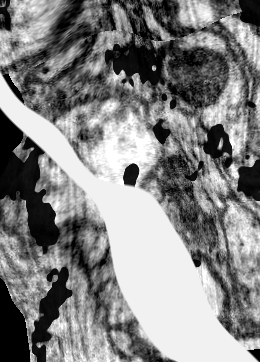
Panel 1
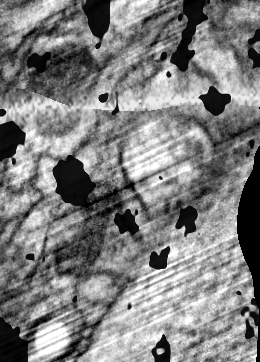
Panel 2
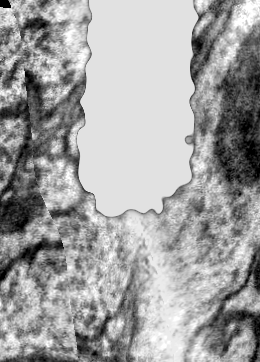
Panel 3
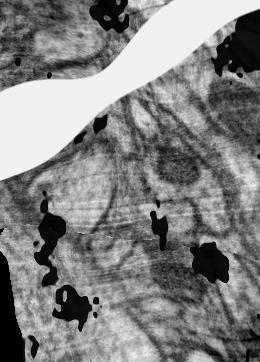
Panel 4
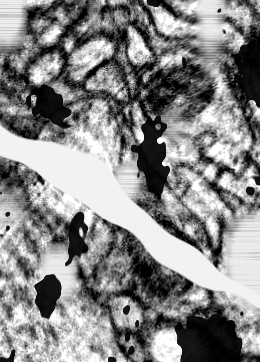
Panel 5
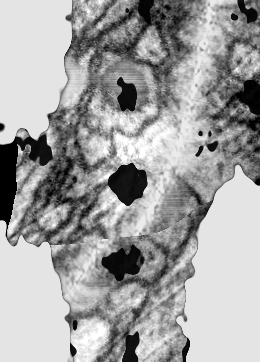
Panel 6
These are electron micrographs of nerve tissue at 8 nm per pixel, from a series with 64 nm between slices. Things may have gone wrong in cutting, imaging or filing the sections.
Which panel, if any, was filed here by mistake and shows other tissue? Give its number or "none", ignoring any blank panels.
3

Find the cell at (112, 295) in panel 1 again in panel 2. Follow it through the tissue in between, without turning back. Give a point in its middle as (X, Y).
(96, 287)

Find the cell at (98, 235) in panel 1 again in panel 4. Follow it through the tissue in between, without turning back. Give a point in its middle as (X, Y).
(110, 253)

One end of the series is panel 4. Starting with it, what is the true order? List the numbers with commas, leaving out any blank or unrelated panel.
4, 2, 6, 5, 1

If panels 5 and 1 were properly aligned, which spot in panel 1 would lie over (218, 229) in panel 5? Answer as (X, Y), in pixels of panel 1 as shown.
(226, 205)

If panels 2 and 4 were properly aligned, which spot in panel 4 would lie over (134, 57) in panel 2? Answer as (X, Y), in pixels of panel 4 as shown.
(165, 99)

